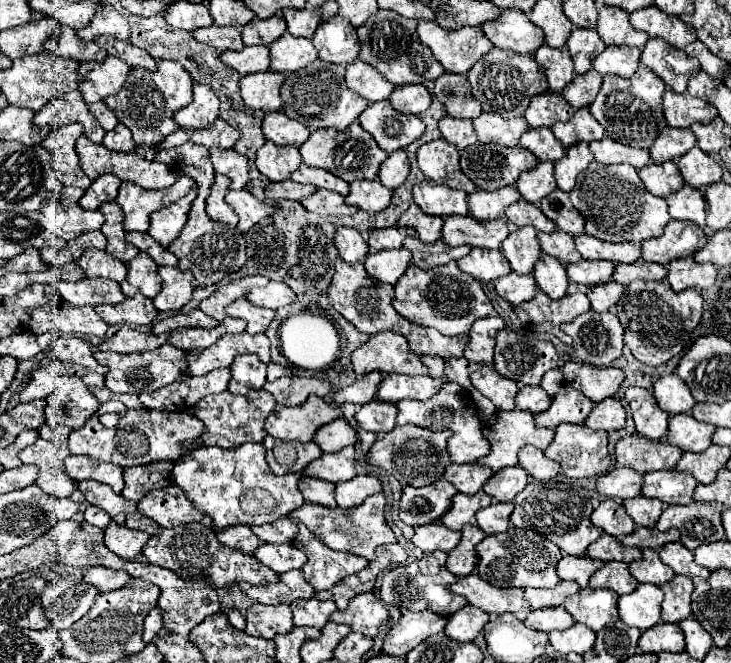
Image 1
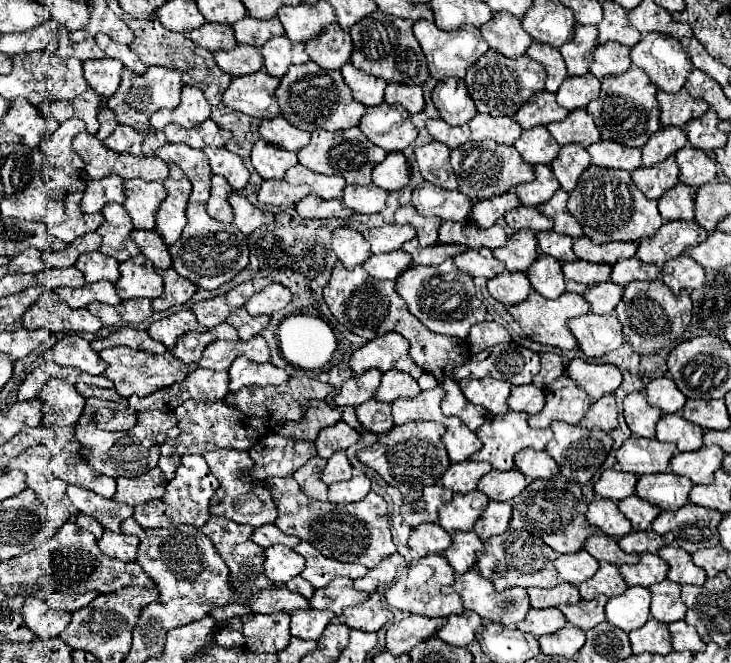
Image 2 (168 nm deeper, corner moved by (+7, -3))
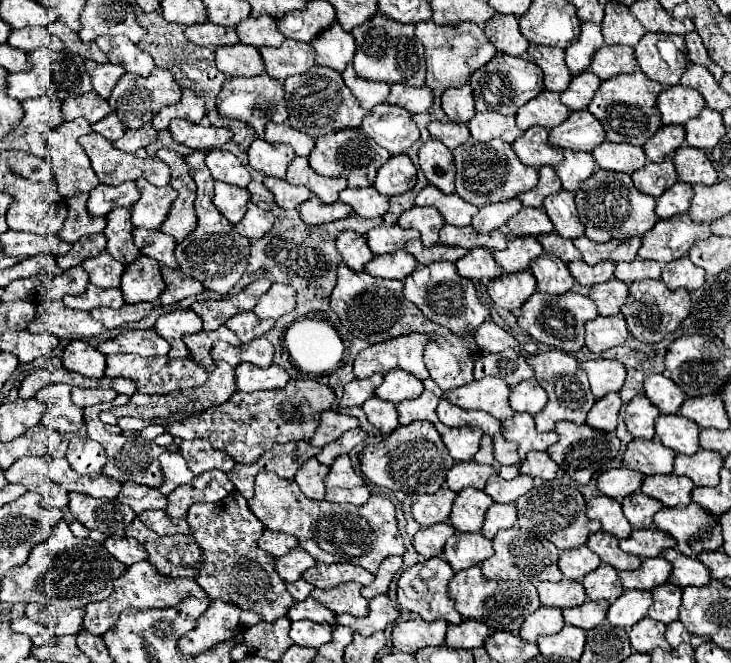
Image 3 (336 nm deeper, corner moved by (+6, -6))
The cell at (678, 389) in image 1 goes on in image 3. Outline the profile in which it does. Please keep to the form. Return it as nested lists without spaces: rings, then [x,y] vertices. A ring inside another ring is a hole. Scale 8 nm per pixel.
[[[650,375],[644,381],[646,397],[662,411],[662,413],[678,413],[684,403],[684,393],[676,387],[676,383],[668,375]]]

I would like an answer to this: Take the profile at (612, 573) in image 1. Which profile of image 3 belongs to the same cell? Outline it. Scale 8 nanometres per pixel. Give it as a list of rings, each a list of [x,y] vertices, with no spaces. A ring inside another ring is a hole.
[[[600,565],[592,573],[588,573],[582,579],[582,585],[586,589],[586,595],[592,601],[606,599],[606,601],[612,603],[624,593],[622,583],[618,581],[618,571],[614,567],[610,567],[610,565]]]

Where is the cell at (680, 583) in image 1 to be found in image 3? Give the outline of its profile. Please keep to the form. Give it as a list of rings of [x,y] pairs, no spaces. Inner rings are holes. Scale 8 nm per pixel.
[[[664,583],[652,589],[652,597],[654,597],[654,603],[648,609],[650,619],[662,621],[666,625],[670,625],[672,621],[678,621],[678,609],[680,609],[680,597],[682,597],[680,587],[672,583]]]

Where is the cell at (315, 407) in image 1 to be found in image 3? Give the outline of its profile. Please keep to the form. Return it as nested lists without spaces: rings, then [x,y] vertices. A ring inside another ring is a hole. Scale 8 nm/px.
[[[324,411],[320,415],[320,425],[318,425],[314,437],[310,439],[310,443],[316,445],[316,447],[324,447],[326,443],[338,439],[344,431],[348,431],[352,427],[358,427],[356,417],[342,415],[342,413],[336,413],[336,411]]]

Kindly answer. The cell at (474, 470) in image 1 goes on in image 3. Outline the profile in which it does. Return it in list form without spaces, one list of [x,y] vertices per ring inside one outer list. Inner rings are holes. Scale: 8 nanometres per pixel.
[[[474,461],[456,463],[446,475],[446,485],[456,493],[462,491],[464,487],[484,489],[488,477],[492,477],[492,475],[496,475],[496,469],[490,465],[480,465]]]

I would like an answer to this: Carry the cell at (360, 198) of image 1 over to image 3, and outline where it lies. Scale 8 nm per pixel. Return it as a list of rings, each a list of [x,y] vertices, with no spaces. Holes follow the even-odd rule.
[[[374,187],[344,189],[340,191],[340,201],[350,205],[360,217],[366,217],[366,219],[382,217],[388,209],[388,197],[380,195]]]

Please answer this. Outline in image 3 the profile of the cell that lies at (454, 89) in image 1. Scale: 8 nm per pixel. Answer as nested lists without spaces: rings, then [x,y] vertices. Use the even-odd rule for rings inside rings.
[[[466,83],[462,87],[446,89],[442,93],[442,109],[454,123],[468,123],[474,115],[474,99],[472,99],[472,87]]]

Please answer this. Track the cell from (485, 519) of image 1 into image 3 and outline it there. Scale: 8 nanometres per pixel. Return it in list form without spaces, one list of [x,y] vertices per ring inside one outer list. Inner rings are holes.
[[[494,503],[488,511],[486,511],[486,521],[482,525],[482,535],[488,539],[494,539],[494,535],[500,529],[510,529],[516,523],[516,505],[514,503]]]

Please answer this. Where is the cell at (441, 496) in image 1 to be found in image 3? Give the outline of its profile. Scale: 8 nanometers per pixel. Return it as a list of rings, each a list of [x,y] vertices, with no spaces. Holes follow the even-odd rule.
[[[442,485],[440,491],[432,495],[418,495],[412,501],[412,515],[414,519],[424,527],[430,527],[434,523],[442,523],[448,519],[452,503],[456,499],[456,493],[450,491],[446,485]]]

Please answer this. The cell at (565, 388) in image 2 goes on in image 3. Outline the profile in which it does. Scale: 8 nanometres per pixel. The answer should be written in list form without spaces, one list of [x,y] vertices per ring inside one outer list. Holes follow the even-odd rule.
[[[546,351],[546,353],[536,353],[530,355],[528,361],[534,367],[534,379],[546,389],[548,393],[548,405],[544,407],[544,411],[540,411],[540,415],[534,417],[536,421],[536,429],[538,431],[552,431],[556,421],[572,421],[576,425],[582,425],[586,421],[586,413],[590,411],[590,407],[594,405],[596,397],[590,391],[586,373],[578,367],[578,361],[564,353],[564,351]]]

